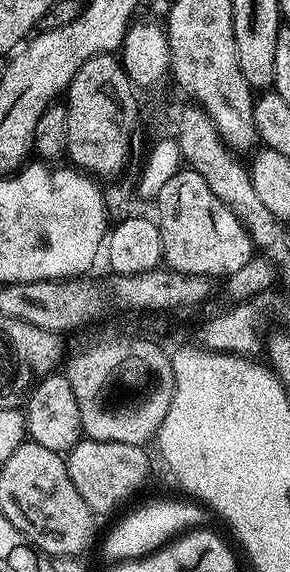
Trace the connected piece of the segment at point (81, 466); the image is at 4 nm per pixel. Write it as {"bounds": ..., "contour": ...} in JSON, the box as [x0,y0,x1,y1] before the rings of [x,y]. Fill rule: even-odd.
{"bounds":[67,438,148,514],"contour":[[[82,438],[67,452],[70,482],[74,482],[74,490],[82,494],[82,502],[86,502],[94,514],[114,511],[143,486],[148,476],[148,456],[144,451],[138,444]]]}

